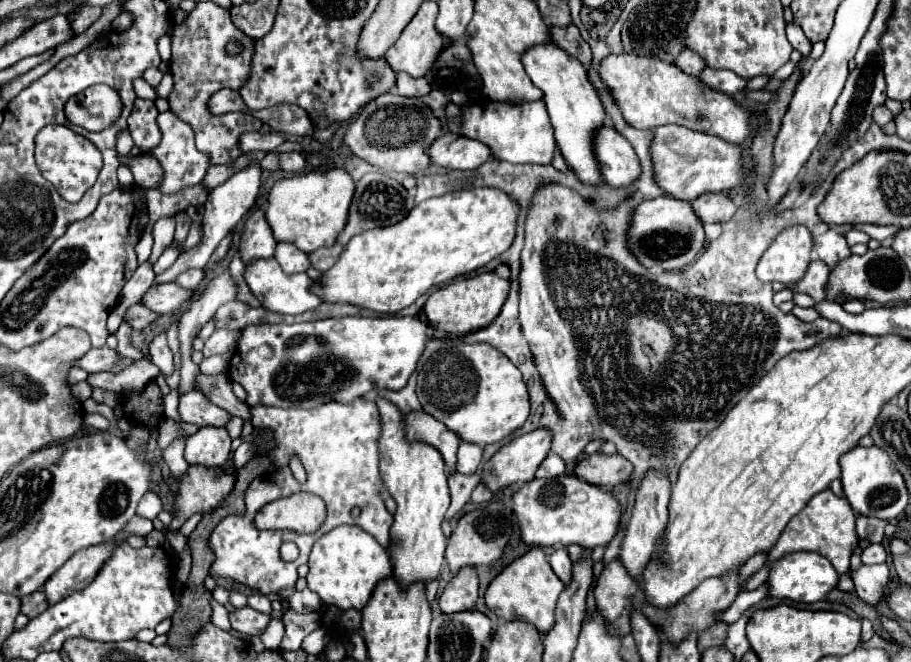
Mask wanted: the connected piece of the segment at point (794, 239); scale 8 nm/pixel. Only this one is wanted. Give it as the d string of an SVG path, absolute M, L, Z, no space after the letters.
M805 225L785 227L763 253L757 265L757 277L769 283L799 281L811 261L811 247L811 233Z

